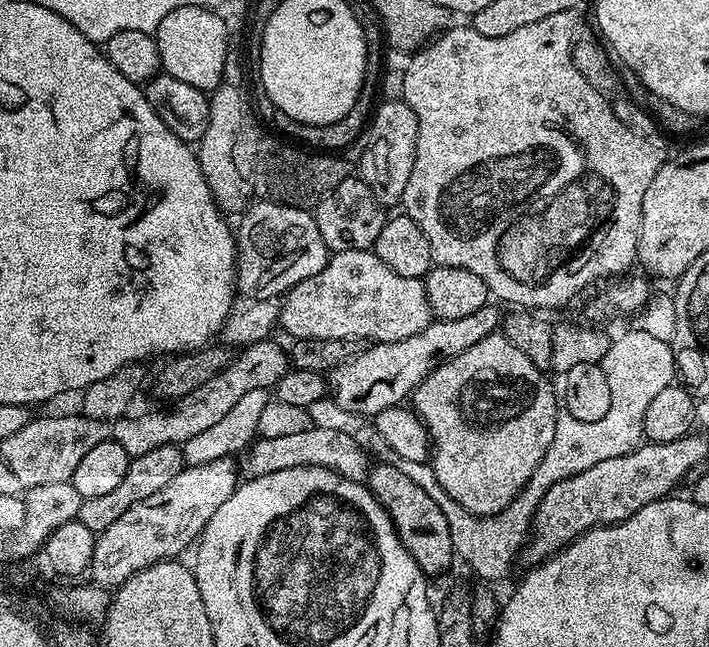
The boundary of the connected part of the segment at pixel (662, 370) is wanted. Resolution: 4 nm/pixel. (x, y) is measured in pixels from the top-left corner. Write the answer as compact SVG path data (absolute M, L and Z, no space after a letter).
M639 330L631 331L622 333L617 340L613 339L599 362L602 370L606 370L606 383L610 385L610 410L606 410L606 418L598 418L598 422L578 422L572 419L570 413L557 411L550 450L546 450L542 462L538 462L534 474L530 474L530 482L526 482L514 502L510 502L510 506L506 506L506 510L496 516L476 516L458 506L458 502L454 502L454 498L450 498L450 494L446 494L446 490L438 486L438 478L431 463L395 461L398 470L402 470L406 478L414 478L417 486L422 486L422 490L426 490L426 494L430 494L430 498L438 502L438 510L446 514L456 556L464 559L484 579L481 581L500 580L511 570L512 559L521 555L529 539L538 502L546 494L546 490L550 490L550 486L574 474L582 474L582 470L590 470L590 466L606 462L606 458L618 458L640 447L643 414L650 402L673 383L677 370L669 341L654 338Z

